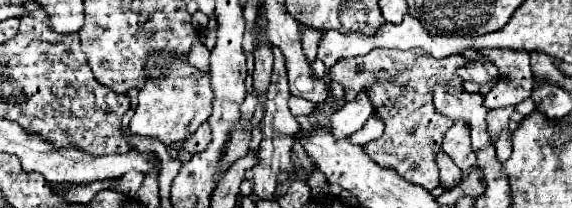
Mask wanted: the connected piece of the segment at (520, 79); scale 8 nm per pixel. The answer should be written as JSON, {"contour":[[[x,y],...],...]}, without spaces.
{"contour":[[[479,50],[489,56],[499,68],[499,80],[483,98],[487,108],[517,106],[533,92],[533,72],[529,66],[529,52],[513,50]]]}

